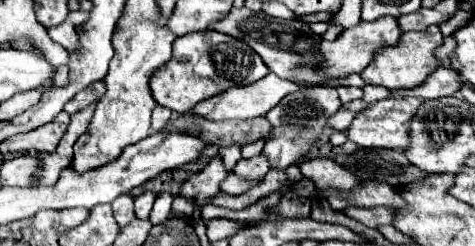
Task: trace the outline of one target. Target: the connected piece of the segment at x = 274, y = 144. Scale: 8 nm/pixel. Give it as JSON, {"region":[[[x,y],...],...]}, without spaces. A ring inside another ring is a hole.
{"region":[[[312,87],[290,93],[266,115],[272,125],[272,137],[266,141],[262,153],[270,157],[270,165],[278,169],[286,169],[300,161],[308,151],[314,149],[316,141],[320,139],[328,119],[342,107],[336,89],[330,87]]]}

